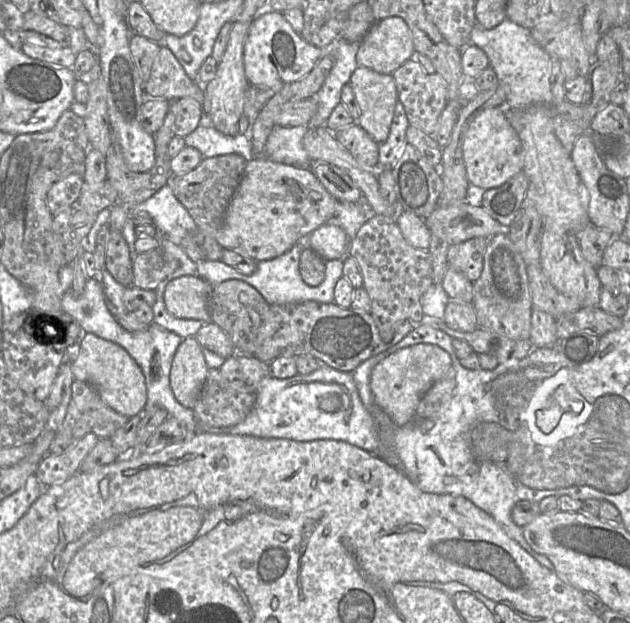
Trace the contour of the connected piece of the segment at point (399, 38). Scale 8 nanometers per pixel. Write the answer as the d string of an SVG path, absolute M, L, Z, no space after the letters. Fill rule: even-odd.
M389 17L376 21L359 42L358 67L391 75L414 52L410 31L403 19Z

